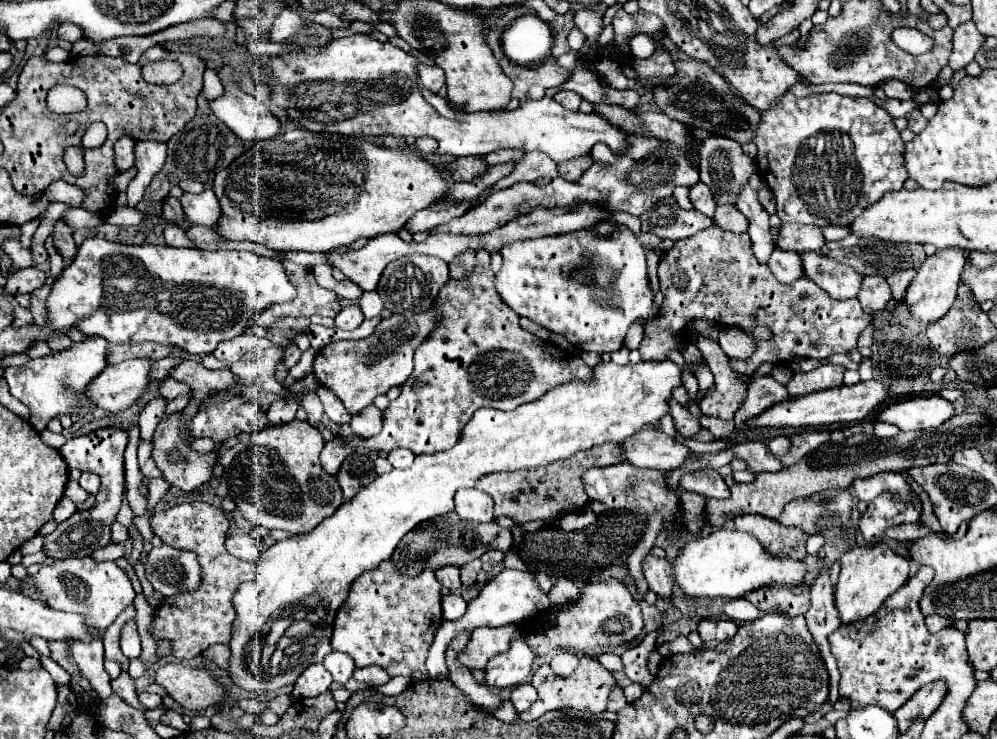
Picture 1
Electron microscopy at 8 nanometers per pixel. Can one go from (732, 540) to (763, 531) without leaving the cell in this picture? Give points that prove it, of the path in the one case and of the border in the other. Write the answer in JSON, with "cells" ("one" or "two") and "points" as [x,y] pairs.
{"cells":"two","points":[[734,527],[735,530],[749,533],[751,536],[756,537],[762,544],[762,547],[774,557],[791,557],[795,560],[803,561]]}

